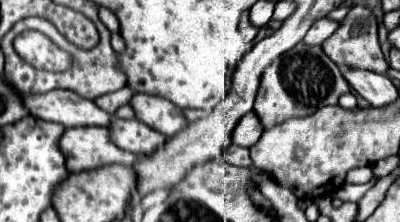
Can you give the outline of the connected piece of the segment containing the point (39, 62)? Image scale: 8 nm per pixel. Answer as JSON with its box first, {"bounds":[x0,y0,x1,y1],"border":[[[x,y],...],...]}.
{"bounds":[16,32,72,70],"border":[[[24,32],[16,38],[18,54],[36,68],[44,70],[66,70],[72,64],[70,54],[58,50],[44,34],[40,32]]]}

